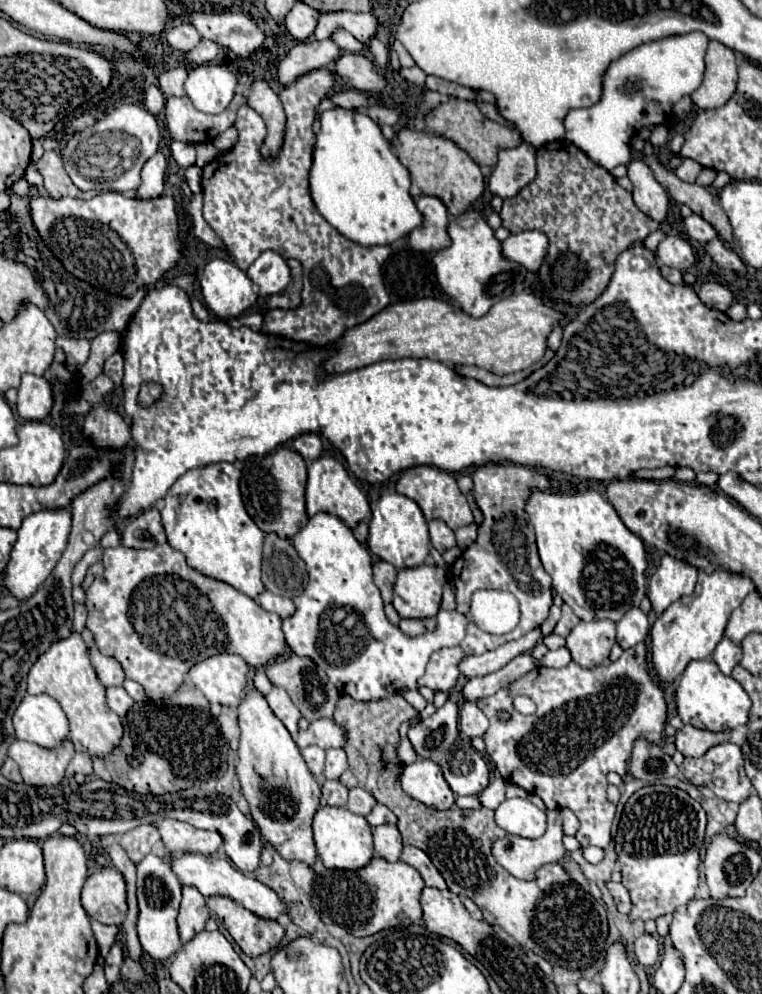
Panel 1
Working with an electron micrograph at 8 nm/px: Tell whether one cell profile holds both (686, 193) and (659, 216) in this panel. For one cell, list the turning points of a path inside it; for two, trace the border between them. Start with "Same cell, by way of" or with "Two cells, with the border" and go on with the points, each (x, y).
Two cells, with the border (642, 155), (648, 166), (653, 170), (656, 180), (667, 190), (670, 198)

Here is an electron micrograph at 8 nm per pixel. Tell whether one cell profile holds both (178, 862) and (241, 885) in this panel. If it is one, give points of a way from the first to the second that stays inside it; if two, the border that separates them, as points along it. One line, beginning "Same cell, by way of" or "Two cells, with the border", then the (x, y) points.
Same cell, by way of (205, 872)

